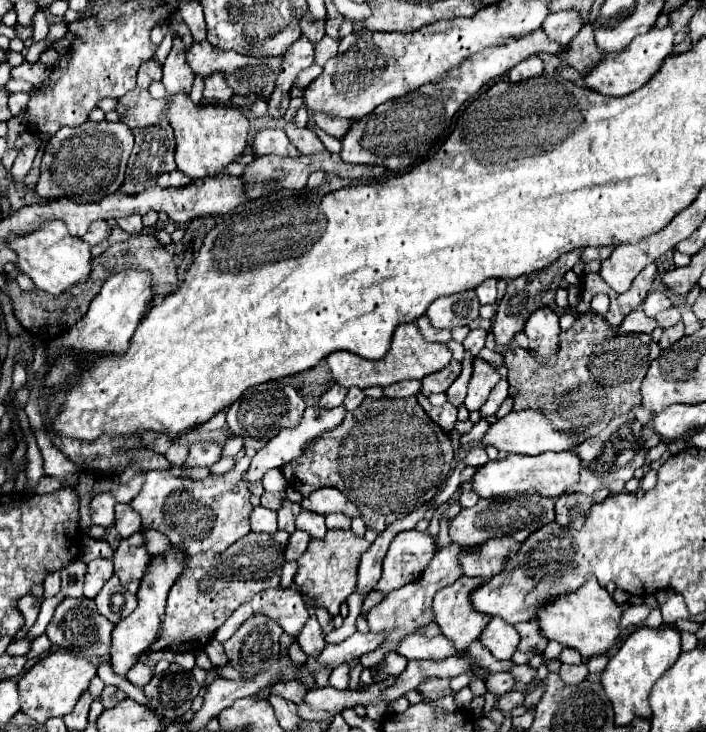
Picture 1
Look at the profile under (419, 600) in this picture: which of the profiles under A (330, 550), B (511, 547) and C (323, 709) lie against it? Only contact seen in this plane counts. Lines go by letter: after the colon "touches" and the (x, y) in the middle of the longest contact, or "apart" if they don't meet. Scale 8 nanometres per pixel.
A: apart
B: touches (459, 561)
C: apart

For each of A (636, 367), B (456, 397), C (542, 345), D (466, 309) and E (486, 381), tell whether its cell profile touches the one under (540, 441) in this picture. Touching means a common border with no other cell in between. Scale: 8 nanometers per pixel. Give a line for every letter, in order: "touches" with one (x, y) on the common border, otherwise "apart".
A: touches (546, 417)
B: apart
C: apart
D: apart
E: apart

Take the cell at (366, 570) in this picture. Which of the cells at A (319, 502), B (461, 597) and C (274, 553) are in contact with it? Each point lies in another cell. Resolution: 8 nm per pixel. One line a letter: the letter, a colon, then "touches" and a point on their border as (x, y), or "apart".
A: apart
B: apart
C: apart

